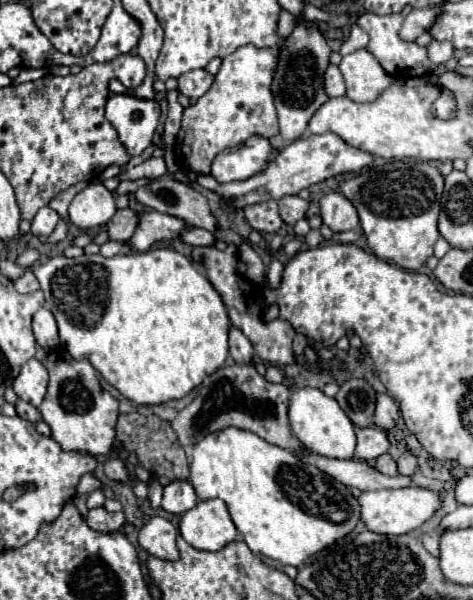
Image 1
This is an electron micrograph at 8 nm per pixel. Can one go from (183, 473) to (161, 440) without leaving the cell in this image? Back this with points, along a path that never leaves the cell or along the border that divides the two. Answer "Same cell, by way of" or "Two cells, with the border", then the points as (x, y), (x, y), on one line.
Same cell, by way of (174, 455)

